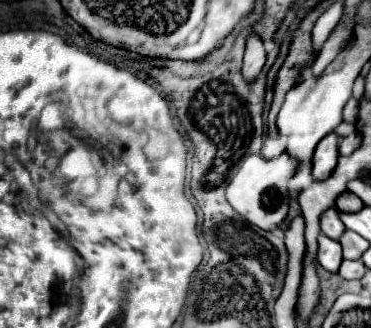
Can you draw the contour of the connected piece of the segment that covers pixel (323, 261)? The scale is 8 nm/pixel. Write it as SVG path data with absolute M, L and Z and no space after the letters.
M326 235L318 237L318 253L316 261L330 273L336 273L342 263L342 245Z

